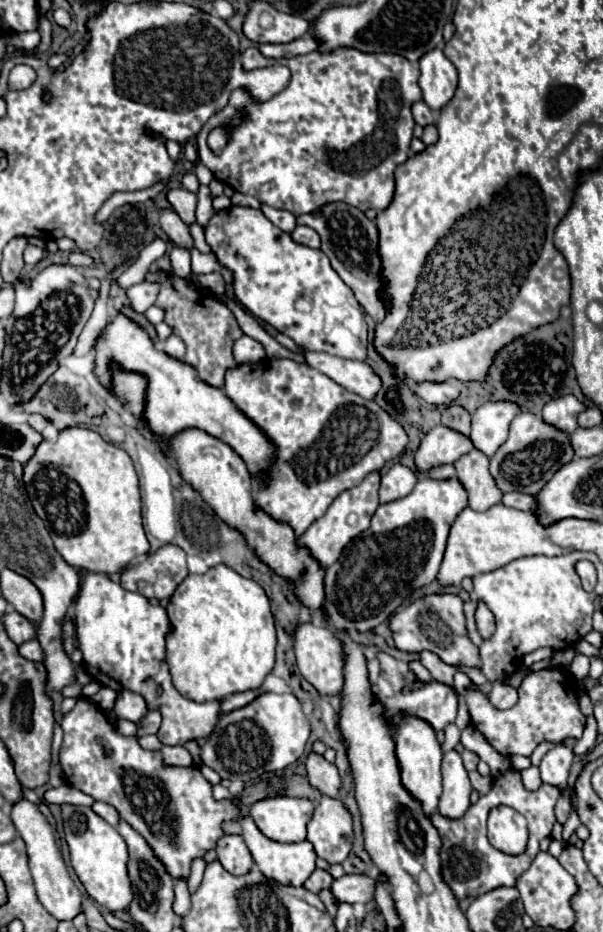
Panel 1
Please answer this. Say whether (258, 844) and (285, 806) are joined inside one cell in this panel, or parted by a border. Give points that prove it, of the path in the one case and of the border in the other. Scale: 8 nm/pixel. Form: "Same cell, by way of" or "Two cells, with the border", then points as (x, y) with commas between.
Two cells, with the border (250, 816), (252, 816), (256, 827), (268, 839), (272, 839), (272, 841), (278, 841), (278, 843), (299, 843), (300, 841), (307, 840)

